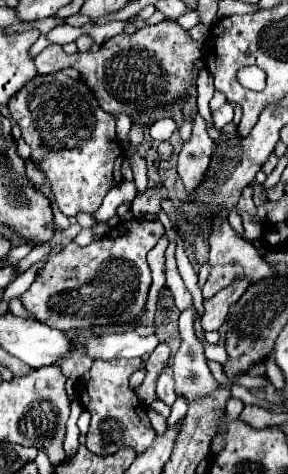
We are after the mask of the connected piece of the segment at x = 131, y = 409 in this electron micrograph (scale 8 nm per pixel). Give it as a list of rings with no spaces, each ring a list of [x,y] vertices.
[[[96,359],[92,369],[84,373],[78,383],[78,399],[82,407],[92,415],[90,429],[86,433],[86,447],[94,455],[112,455],[116,449],[132,447],[136,453],[144,453],[156,437],[150,425],[146,409],[136,393],[128,387],[128,377],[142,367],[140,359]]]

